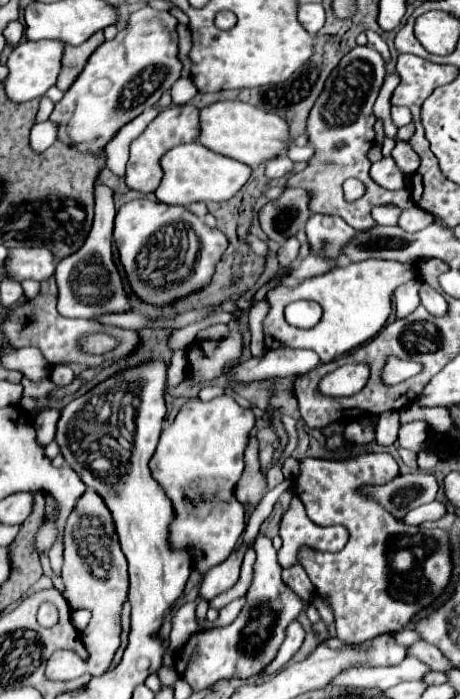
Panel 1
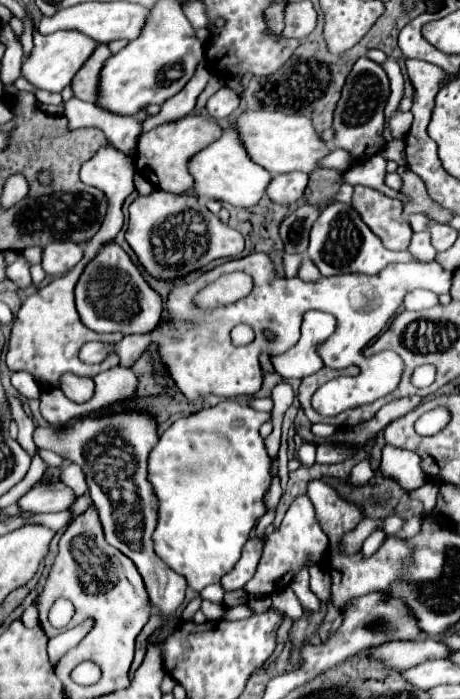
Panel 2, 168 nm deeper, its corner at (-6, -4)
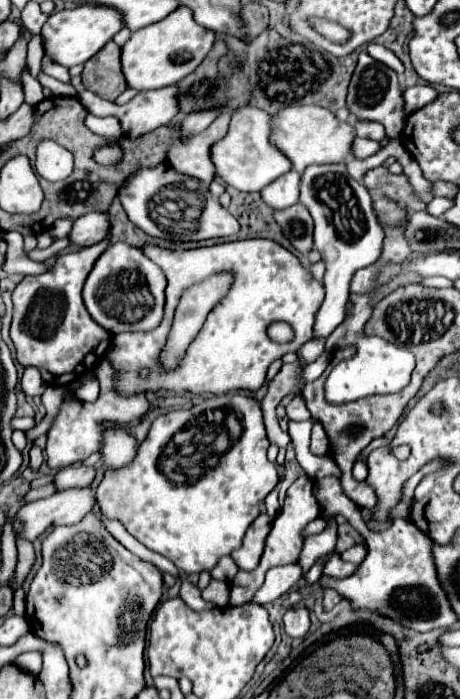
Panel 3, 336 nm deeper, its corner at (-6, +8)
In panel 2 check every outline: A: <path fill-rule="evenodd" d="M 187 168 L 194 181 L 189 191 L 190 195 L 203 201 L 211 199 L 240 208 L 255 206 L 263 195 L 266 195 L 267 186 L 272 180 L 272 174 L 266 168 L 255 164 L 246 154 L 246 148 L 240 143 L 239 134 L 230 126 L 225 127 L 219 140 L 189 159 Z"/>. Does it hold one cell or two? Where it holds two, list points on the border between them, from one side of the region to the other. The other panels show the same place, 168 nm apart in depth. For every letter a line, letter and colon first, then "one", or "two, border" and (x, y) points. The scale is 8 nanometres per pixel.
A: one

